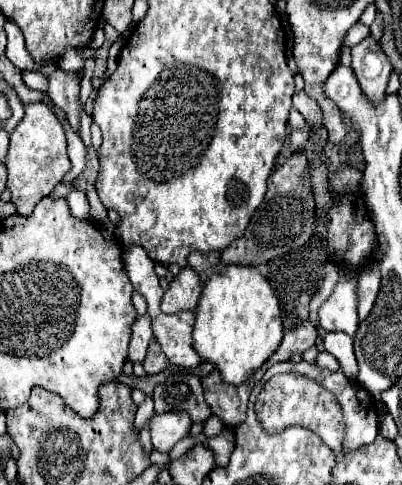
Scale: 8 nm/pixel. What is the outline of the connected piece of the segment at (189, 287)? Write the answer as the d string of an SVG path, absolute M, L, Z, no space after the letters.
M184 267L170 283L170 289L164 293L160 309L166 315L174 315L178 311L188 311L188 309L194 311L200 293L202 293L202 283L198 273L192 267Z

